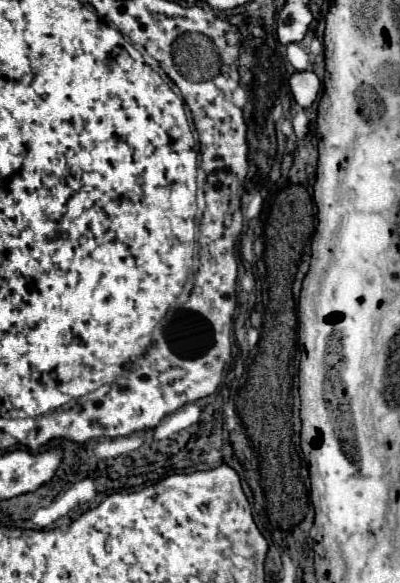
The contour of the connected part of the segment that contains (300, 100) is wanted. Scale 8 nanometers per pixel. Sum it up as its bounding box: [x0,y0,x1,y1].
[289,70,321,108]

